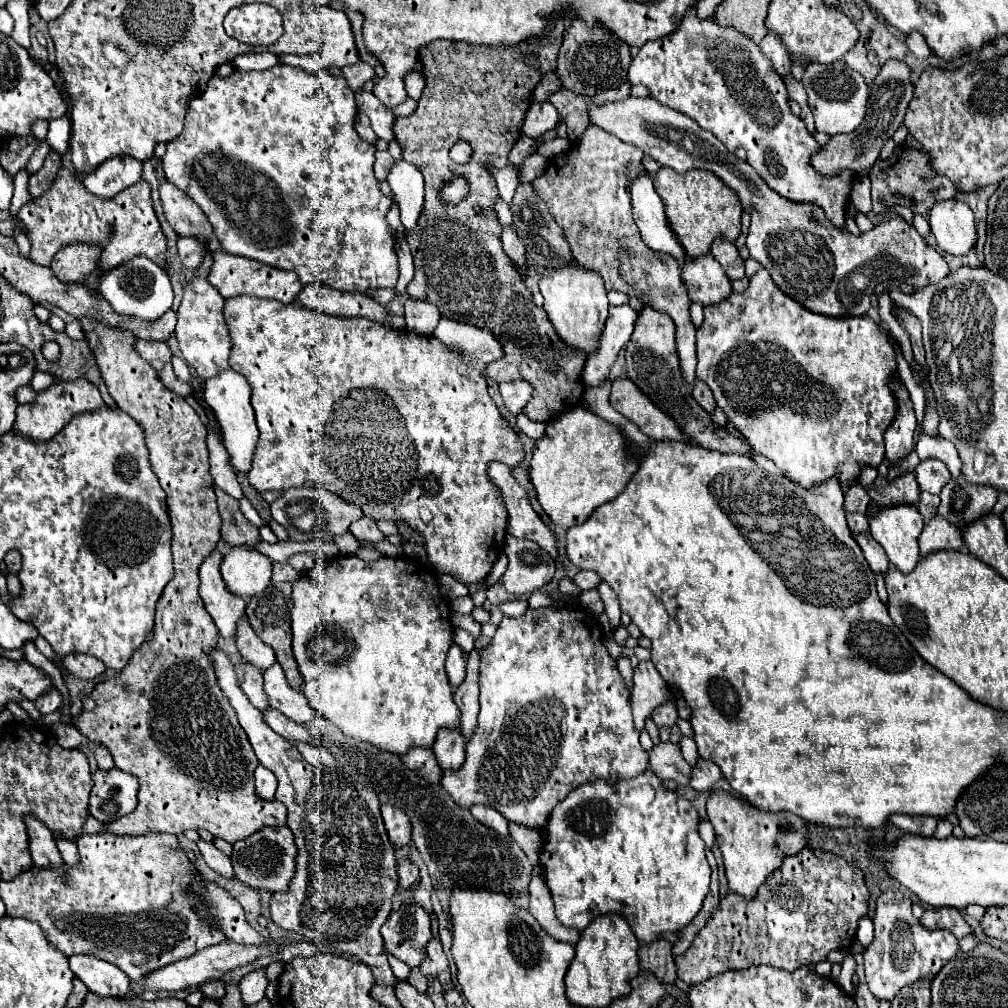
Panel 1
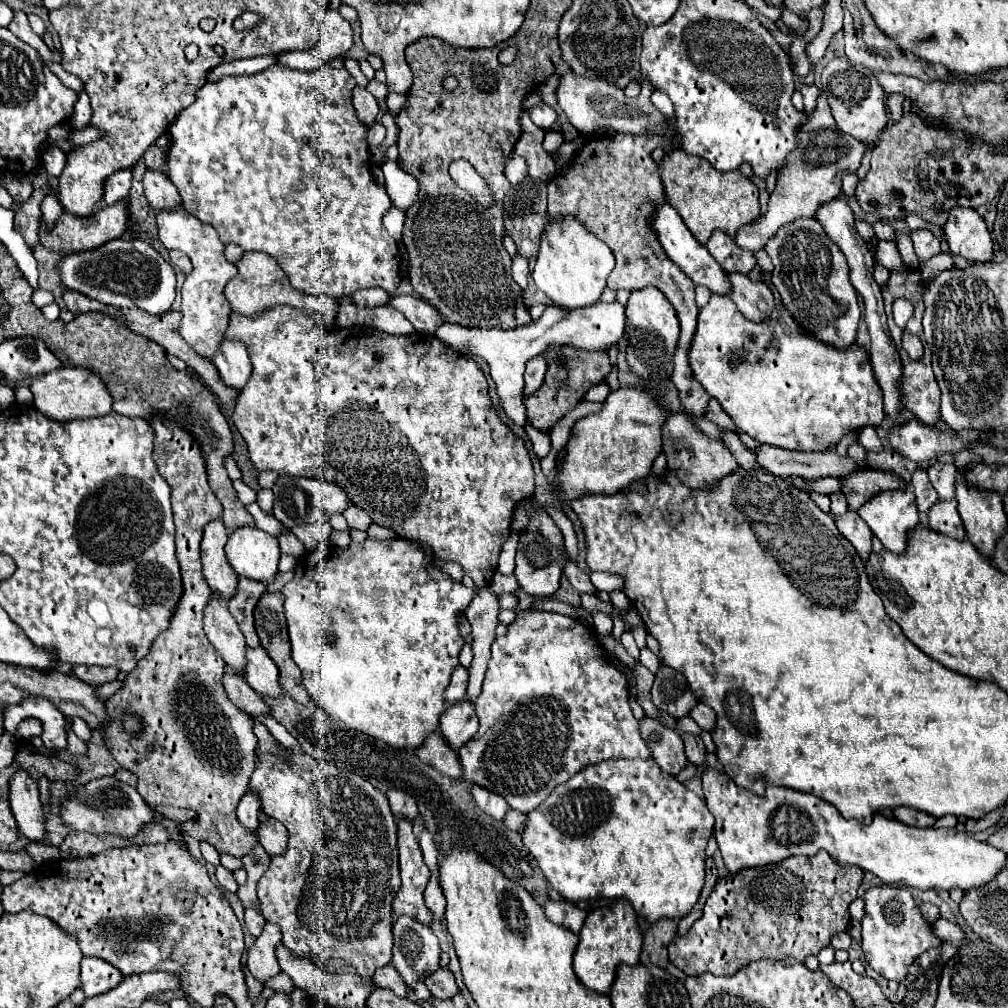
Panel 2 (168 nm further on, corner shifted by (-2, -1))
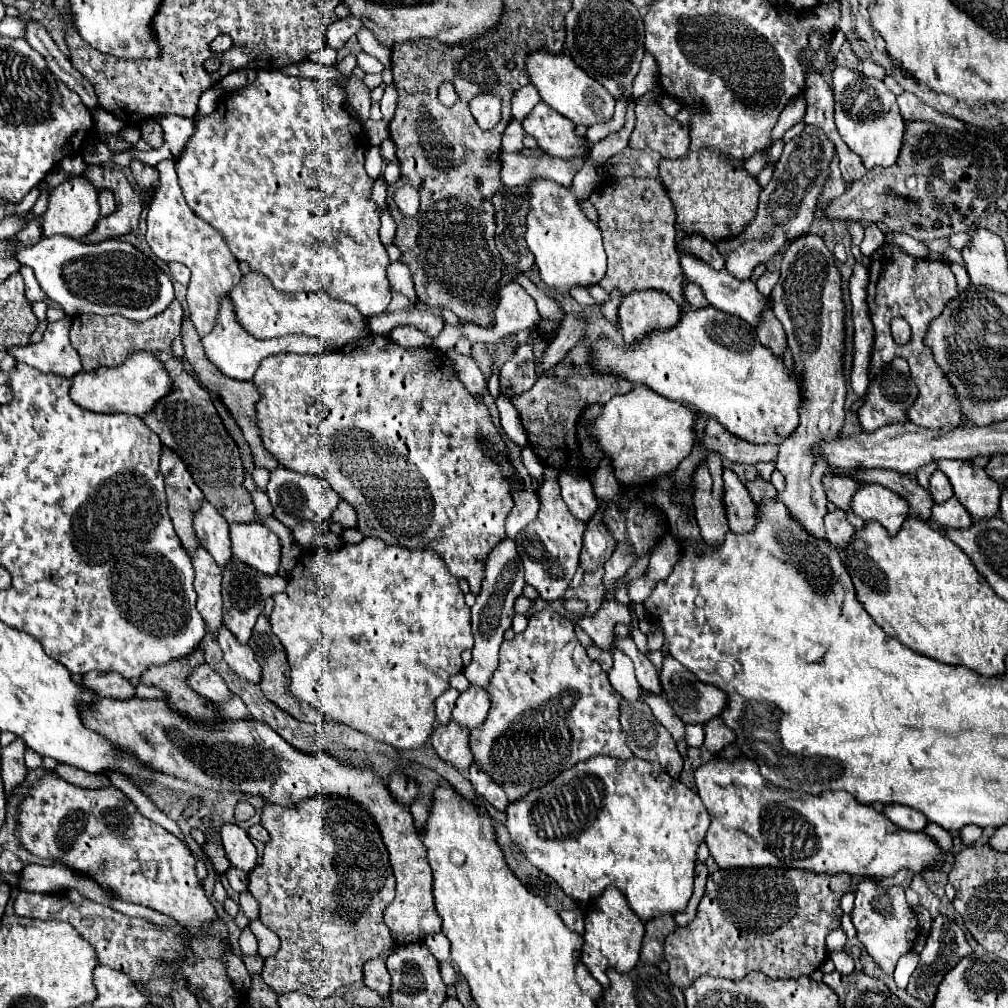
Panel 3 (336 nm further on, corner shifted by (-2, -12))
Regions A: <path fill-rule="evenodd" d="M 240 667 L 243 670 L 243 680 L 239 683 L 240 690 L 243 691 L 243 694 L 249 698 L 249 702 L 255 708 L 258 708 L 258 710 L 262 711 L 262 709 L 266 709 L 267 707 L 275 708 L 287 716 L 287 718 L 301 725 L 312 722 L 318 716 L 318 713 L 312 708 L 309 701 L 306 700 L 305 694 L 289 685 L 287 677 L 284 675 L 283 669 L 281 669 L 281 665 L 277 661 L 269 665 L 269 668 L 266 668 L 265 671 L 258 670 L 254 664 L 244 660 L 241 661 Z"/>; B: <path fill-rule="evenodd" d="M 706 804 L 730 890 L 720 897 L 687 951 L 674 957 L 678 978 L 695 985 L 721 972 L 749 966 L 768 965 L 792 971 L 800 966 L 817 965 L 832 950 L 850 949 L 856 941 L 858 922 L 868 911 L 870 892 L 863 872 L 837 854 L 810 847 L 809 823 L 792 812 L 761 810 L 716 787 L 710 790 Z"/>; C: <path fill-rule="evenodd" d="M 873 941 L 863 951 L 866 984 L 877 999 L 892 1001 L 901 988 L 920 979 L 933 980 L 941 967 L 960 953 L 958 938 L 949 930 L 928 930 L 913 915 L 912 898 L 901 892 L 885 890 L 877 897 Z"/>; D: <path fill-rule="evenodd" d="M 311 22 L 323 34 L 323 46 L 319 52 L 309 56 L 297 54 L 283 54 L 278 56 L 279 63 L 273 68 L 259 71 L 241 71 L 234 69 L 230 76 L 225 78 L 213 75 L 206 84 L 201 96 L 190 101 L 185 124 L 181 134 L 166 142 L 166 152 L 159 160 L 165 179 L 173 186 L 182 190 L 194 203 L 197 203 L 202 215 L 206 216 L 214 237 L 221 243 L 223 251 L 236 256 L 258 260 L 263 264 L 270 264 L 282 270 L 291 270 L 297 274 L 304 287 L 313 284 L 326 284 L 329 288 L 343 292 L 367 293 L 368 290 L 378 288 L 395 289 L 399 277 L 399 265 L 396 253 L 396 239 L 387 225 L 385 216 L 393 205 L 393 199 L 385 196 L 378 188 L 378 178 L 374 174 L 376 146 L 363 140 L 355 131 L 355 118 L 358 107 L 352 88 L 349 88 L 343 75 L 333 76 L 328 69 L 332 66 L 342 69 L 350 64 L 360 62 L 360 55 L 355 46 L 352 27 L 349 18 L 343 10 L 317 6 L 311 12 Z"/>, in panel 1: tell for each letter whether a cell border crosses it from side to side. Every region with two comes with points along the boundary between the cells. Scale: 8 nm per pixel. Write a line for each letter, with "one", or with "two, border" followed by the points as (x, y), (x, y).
A: two, border (262, 671), (262, 690), (269, 706)
B: two, border (809, 847), (787, 855), (750, 898), (730, 890)
C: one
D: two, border (279, 63), (300, 67), (309, 72), (316, 72), (322, 69), (327, 70)

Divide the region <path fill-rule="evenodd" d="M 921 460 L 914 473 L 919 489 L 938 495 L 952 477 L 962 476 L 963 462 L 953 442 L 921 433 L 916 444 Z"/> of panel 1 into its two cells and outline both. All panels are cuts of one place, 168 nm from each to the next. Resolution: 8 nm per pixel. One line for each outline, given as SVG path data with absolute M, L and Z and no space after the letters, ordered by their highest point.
M921 433L916 444L916 454L921 461L935 458L947 465L952 477L962 476L963 462L953 442L942 437Z
M935 458L921 461L915 467L914 473L919 489L933 495L941 493L943 487L952 479L947 465Z

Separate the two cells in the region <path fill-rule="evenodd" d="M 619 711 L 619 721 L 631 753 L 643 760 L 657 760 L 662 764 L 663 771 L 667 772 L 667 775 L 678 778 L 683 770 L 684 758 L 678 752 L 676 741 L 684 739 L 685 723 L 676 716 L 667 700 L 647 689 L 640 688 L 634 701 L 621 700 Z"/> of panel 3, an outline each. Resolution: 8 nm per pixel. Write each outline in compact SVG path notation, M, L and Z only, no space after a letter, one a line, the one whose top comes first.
M640 688L637 690L637 698L647 704L648 708L651 708L657 722L667 728L675 741L684 739L685 723L680 720L679 716L676 716L675 711L664 697Z
M638 698L634 701L622 699L619 704L619 711L619 721L631 753L639 758L643 758L643 760L657 760L659 764L662 764L663 771L667 772L667 775L678 778L679 773L683 770L684 758L678 752L673 736L667 731L667 728L664 728L663 725L657 722L651 708L648 708L648 705L638 700Z

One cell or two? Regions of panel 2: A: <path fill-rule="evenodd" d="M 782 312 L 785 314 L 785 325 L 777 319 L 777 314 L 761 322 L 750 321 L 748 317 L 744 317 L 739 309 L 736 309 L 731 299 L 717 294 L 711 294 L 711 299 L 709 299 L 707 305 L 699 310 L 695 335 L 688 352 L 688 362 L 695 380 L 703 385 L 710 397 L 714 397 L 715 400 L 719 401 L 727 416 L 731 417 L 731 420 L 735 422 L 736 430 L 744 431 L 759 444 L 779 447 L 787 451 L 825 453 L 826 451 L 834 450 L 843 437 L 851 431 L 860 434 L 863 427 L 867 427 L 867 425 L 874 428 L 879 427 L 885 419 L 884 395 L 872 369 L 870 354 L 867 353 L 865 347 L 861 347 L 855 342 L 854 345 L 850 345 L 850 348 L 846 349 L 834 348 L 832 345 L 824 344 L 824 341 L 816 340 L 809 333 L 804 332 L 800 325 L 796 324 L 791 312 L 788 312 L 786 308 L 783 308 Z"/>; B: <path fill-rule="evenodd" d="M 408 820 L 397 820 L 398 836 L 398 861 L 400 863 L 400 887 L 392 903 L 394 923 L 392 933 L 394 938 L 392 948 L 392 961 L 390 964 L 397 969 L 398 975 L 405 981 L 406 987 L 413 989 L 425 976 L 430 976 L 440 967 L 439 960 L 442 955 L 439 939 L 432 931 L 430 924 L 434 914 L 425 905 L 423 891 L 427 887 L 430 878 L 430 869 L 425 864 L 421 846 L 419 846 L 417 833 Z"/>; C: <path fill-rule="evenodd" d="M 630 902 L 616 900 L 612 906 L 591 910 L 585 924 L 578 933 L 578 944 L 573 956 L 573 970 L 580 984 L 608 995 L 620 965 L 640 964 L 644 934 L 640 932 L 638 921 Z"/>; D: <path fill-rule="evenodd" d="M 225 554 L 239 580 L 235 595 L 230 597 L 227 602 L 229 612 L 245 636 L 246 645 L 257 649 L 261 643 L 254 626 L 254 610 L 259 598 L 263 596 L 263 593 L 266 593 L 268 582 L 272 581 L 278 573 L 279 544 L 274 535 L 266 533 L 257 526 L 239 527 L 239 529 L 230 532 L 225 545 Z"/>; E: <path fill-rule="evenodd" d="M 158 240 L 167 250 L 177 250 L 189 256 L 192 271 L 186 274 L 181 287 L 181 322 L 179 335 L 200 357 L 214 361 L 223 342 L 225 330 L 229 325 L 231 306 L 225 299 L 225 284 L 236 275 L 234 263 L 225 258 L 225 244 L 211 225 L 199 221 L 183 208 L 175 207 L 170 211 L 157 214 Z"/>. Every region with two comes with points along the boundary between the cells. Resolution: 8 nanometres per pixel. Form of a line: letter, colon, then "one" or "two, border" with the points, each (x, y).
A: one
B: two, border (395, 917), (406, 914), (429, 925)
C: one
D: two, border (238, 578), (243, 576), (267, 582)
E: one

